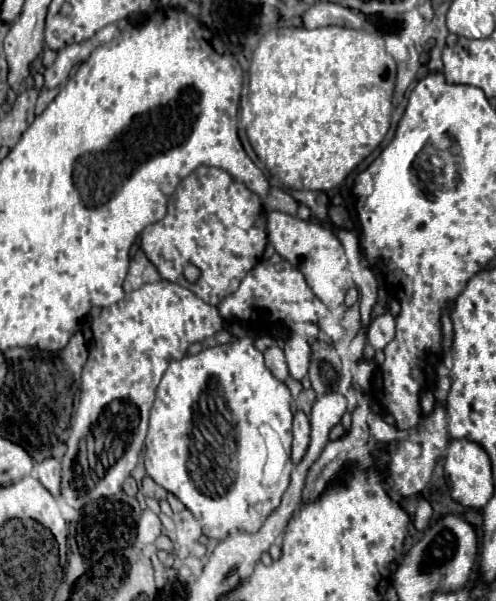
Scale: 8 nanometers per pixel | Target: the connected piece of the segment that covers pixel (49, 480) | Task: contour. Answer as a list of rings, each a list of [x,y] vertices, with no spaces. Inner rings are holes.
[[[46,457],[40,463],[36,463],[34,467],[36,479],[54,495],[60,495],[60,479],[62,479],[62,471],[60,471],[60,461],[54,457]]]

